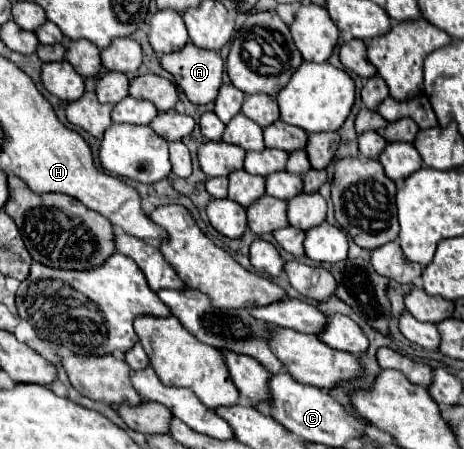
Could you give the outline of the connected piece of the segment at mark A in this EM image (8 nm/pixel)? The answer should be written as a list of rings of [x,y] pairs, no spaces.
[[[186,43],[180,51],[162,55],[160,65],[174,77],[176,85],[186,93],[190,103],[206,105],[216,99],[224,71],[224,61],[218,51]]]

